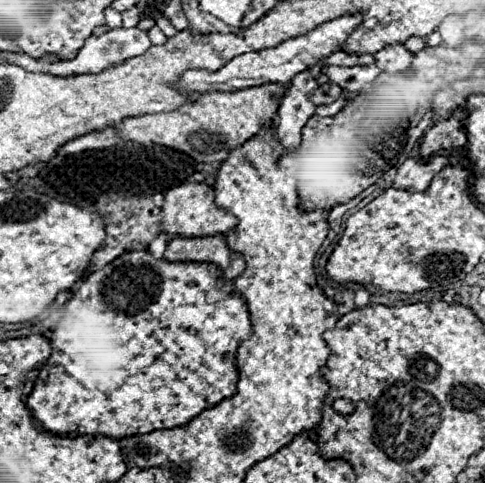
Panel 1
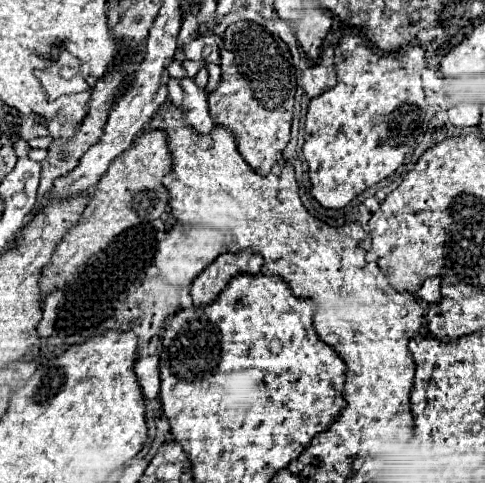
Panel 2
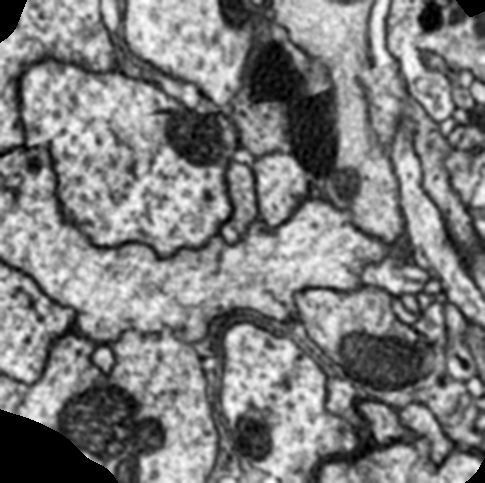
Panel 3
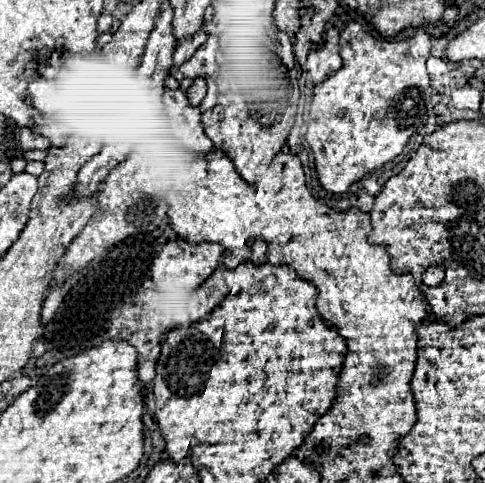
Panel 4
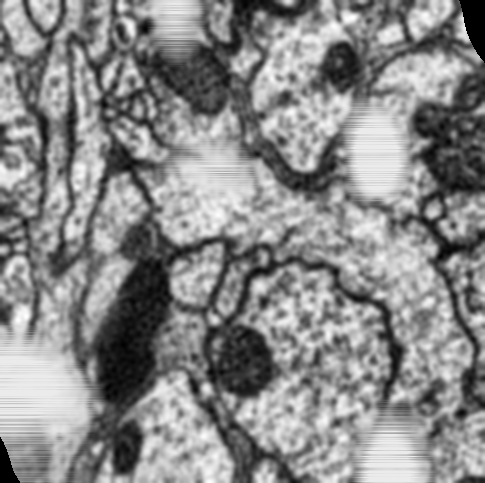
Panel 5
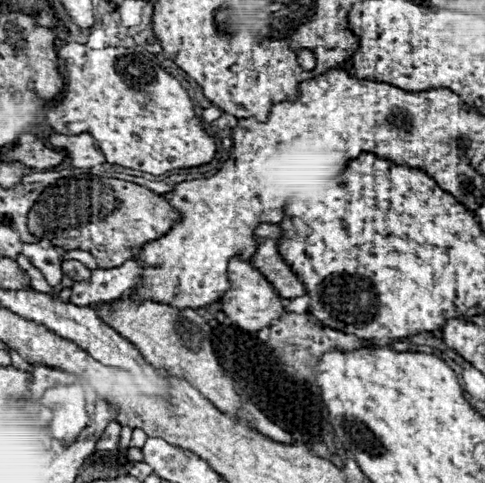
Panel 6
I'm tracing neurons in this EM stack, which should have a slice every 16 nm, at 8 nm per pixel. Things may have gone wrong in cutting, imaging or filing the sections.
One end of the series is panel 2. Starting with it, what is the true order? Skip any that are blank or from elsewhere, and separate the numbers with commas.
2, 3, 5, 4, 6, 1

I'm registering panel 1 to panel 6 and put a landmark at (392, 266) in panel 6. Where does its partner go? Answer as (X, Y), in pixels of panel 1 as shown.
(128, 342)

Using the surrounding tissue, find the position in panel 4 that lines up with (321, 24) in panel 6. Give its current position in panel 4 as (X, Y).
(470, 288)

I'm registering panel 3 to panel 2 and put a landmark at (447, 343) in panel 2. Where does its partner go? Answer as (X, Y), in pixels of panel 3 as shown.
(51, 340)

